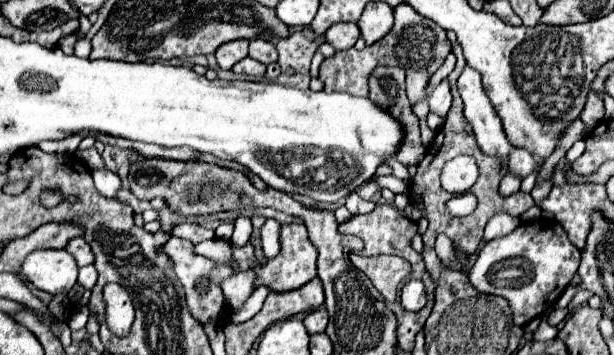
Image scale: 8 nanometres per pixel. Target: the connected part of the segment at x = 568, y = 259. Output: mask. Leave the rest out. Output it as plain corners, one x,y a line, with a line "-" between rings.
555,220
521,222
511,234
489,240
481,246
477,262
469,270
469,282
479,294
503,296
511,306
515,326
525,326
533,318
555,306
579,268
581,252
569,242
567,232

